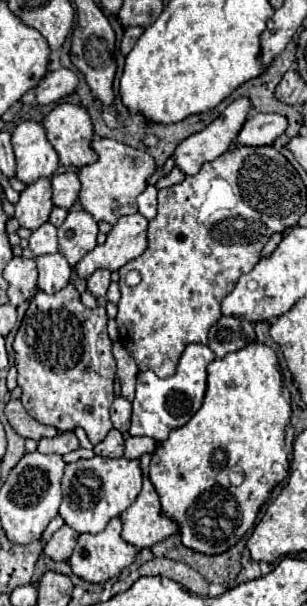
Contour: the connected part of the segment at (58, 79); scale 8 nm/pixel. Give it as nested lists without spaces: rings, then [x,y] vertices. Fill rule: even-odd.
[[[61,67],[57,71],[47,73],[39,81],[39,87],[35,87],[35,97],[41,105],[49,105],[65,95],[71,95],[75,87],[77,87],[77,75],[71,69]]]

